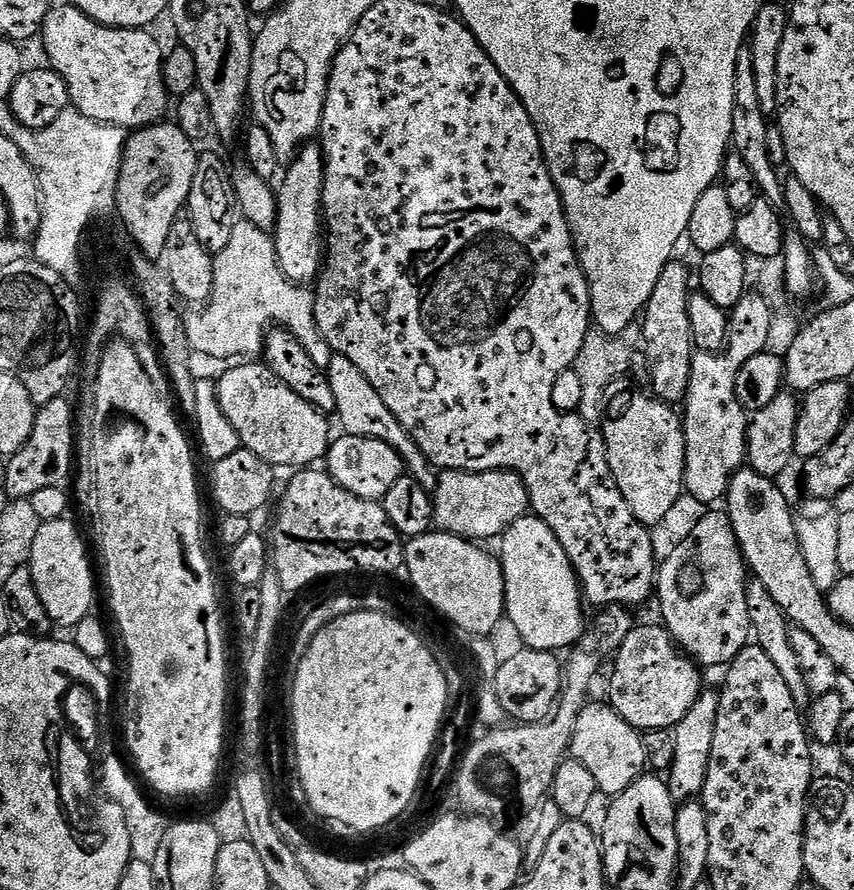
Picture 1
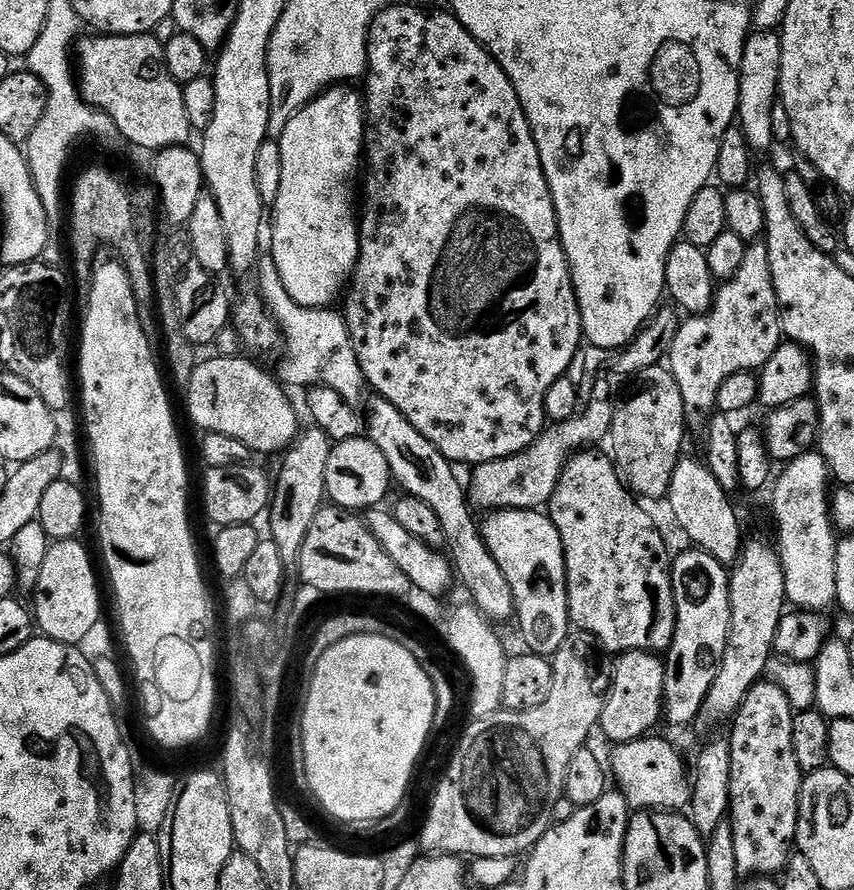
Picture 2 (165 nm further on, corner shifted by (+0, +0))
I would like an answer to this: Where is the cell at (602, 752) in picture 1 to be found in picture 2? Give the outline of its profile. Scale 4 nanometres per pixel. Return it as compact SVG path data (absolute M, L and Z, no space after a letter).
M648 734L628 744L612 748L612 772L616 775L615 787L626 798L629 809L684 810L690 804L690 780L684 777L684 760L668 740Z

